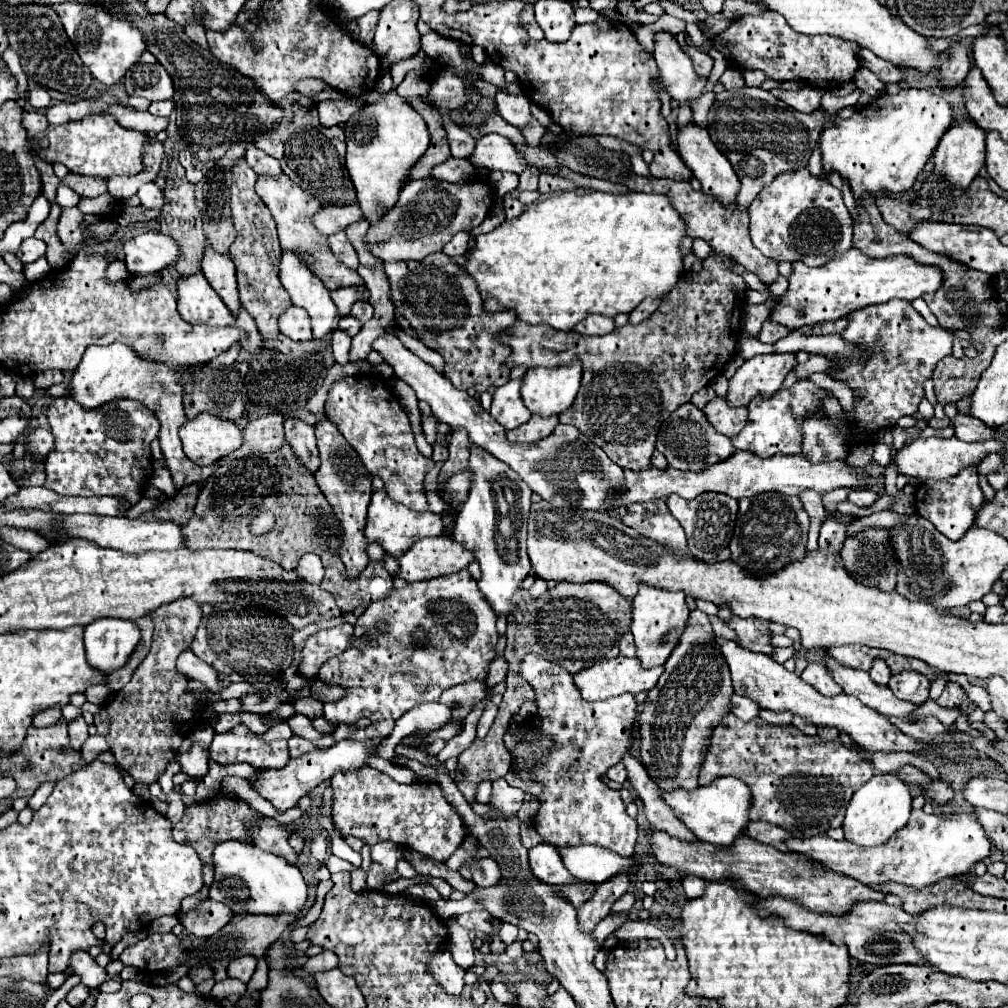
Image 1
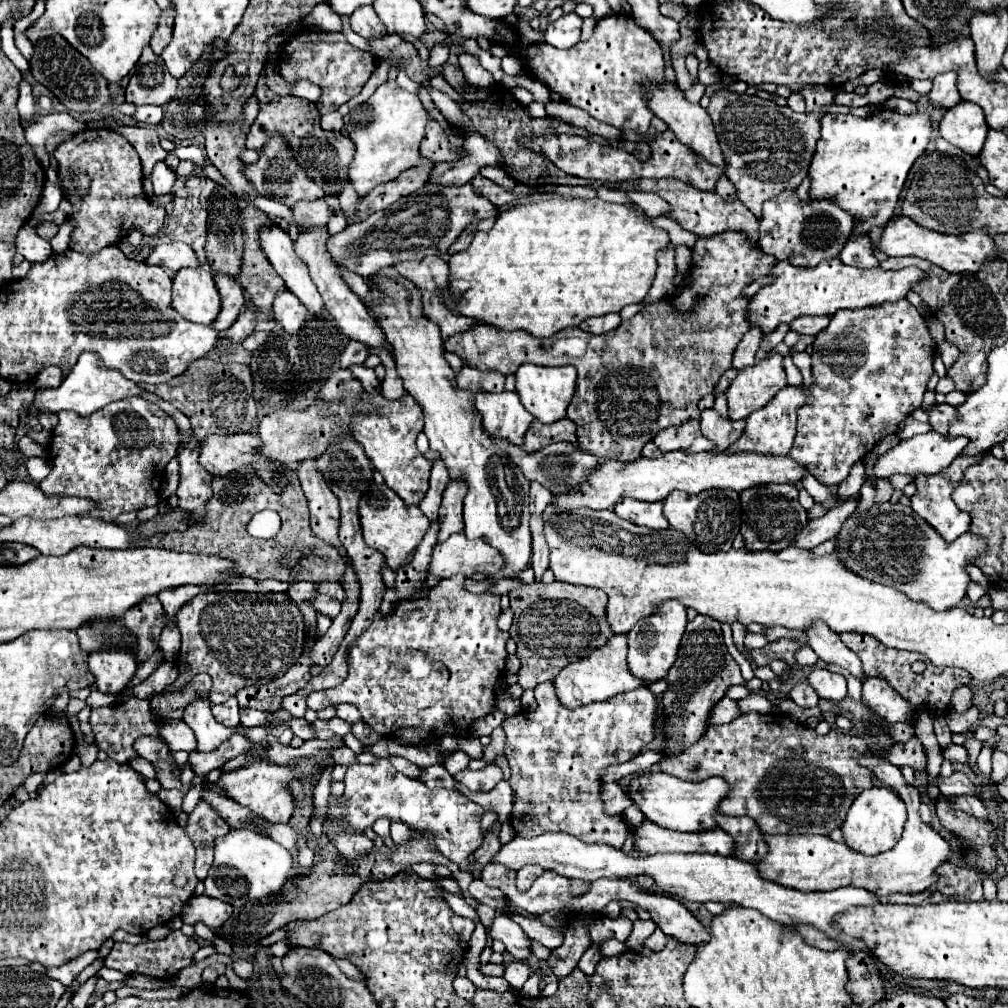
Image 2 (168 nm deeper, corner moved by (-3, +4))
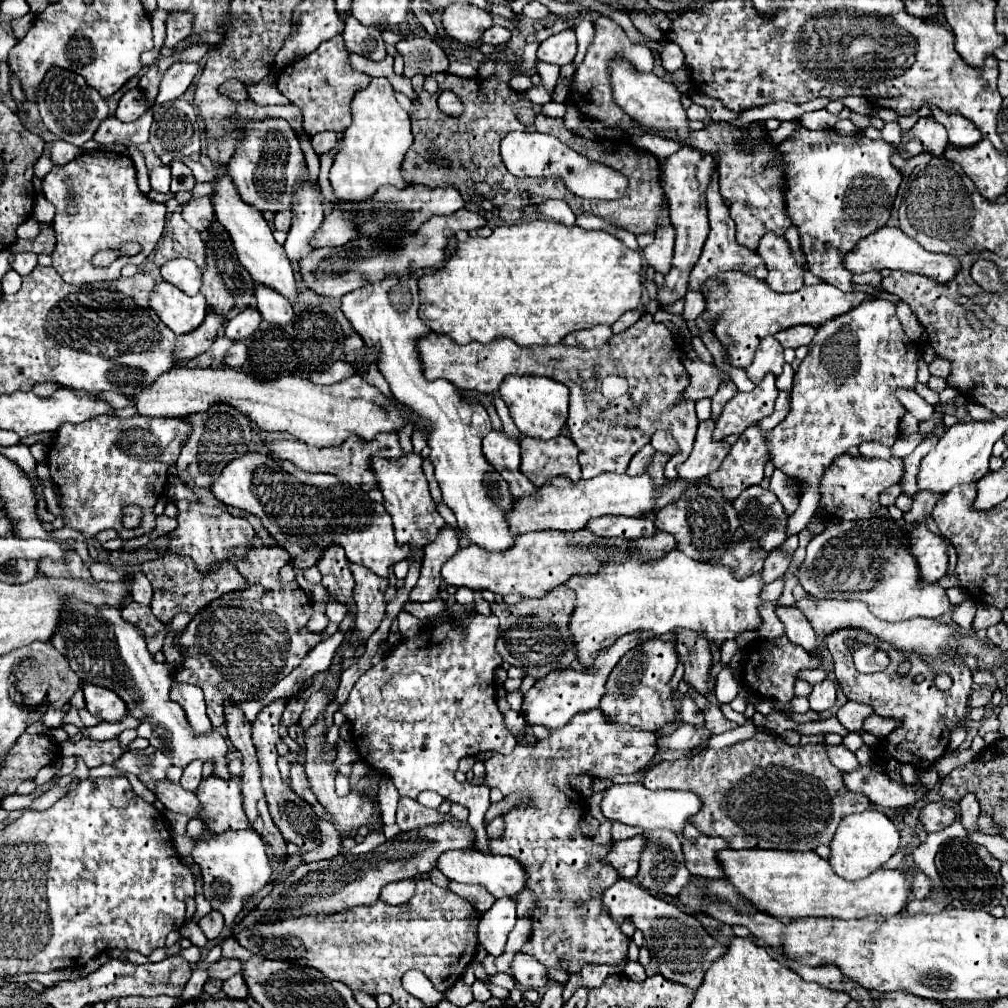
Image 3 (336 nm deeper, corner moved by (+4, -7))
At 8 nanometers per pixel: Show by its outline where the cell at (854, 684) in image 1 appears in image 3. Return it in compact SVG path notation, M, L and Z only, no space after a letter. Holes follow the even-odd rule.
M776 603L776 615L778 619L784 623L786 627L786 637L796 643L802 645L808 653L818 653L818 639L816 633L812 629L812 625L808 623L808 619L802 615L802 611L796 605L780 605Z

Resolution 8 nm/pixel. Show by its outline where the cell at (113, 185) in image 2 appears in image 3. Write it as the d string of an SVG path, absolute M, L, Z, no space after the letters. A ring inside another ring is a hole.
M110 151L82 153L58 171L50 171L42 179L44 197L56 207L52 221L56 233L56 249L50 255L56 273L70 285L118 279L124 265L140 265L156 247L166 223L166 207L150 201L136 183L136 169L128 155ZM76 183L76 185L72 185ZM74 195L76 215L68 213L68 201ZM126 241L138 241L142 251L136 257L120 257L110 267L94 269L92 257L102 249L120 247Z

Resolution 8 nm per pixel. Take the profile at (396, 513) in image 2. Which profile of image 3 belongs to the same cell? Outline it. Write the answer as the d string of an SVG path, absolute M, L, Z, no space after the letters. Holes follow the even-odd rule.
M246 453L228 463L210 491L224 505L256 515L276 543L290 553L298 569L314 567L328 547L338 545L344 547L350 563L364 565L378 577L388 577L390 565L406 559L410 553L410 549L396 545L390 515L368 493L348 485L336 485L334 489L306 485L264 453Z

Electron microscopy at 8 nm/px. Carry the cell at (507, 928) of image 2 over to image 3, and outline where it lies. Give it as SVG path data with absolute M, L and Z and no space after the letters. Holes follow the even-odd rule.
M516 953L512 961L512 975L522 987L544 987L548 983L548 969L534 957L526 953Z

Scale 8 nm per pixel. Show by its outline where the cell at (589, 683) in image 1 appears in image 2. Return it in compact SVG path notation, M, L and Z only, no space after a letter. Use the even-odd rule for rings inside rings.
M617 636L617 638L611 638L605 646L601 646L601 650L595 650L593 654L589 654L589 658L583 658L583 660L577 660L565 666L557 674L555 686L557 686L557 696L561 698L561 702L565 706L577 708L581 704L609 700L611 696L619 692L629 692L639 686L645 686L645 682L631 674L627 666L627 638Z

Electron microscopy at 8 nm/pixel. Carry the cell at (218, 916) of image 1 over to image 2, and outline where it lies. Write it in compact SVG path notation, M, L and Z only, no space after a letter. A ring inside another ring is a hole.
M201 894L201 896L189 898L189 902L181 910L181 920L183 924L203 922L211 930L217 930L231 916L231 912L233 912L233 906L229 906L227 902Z

